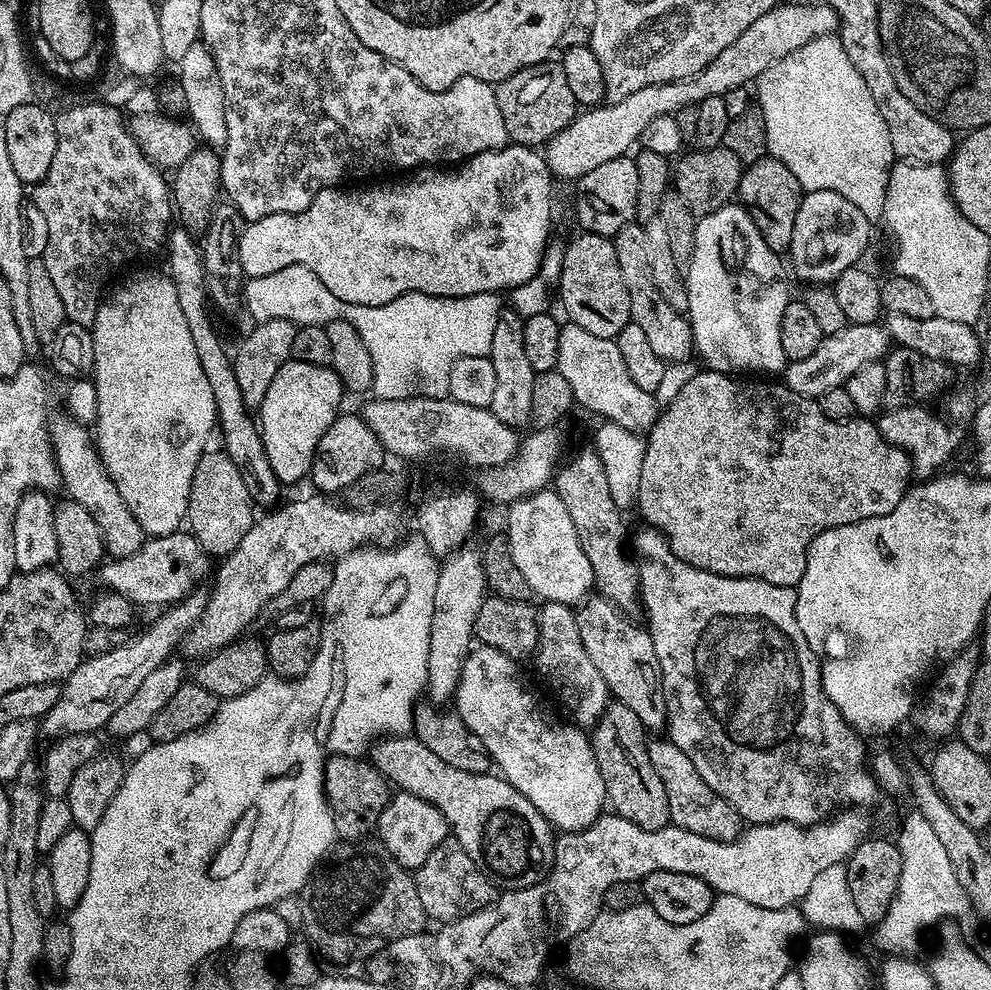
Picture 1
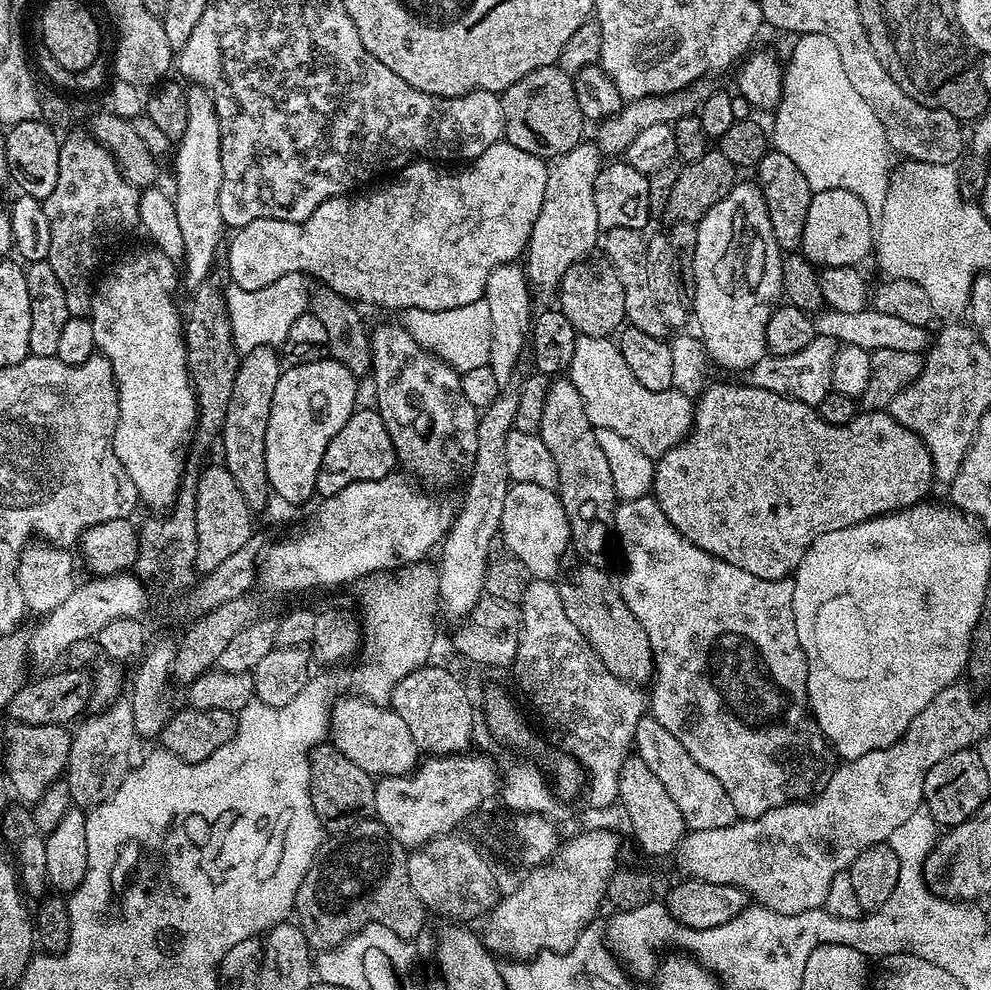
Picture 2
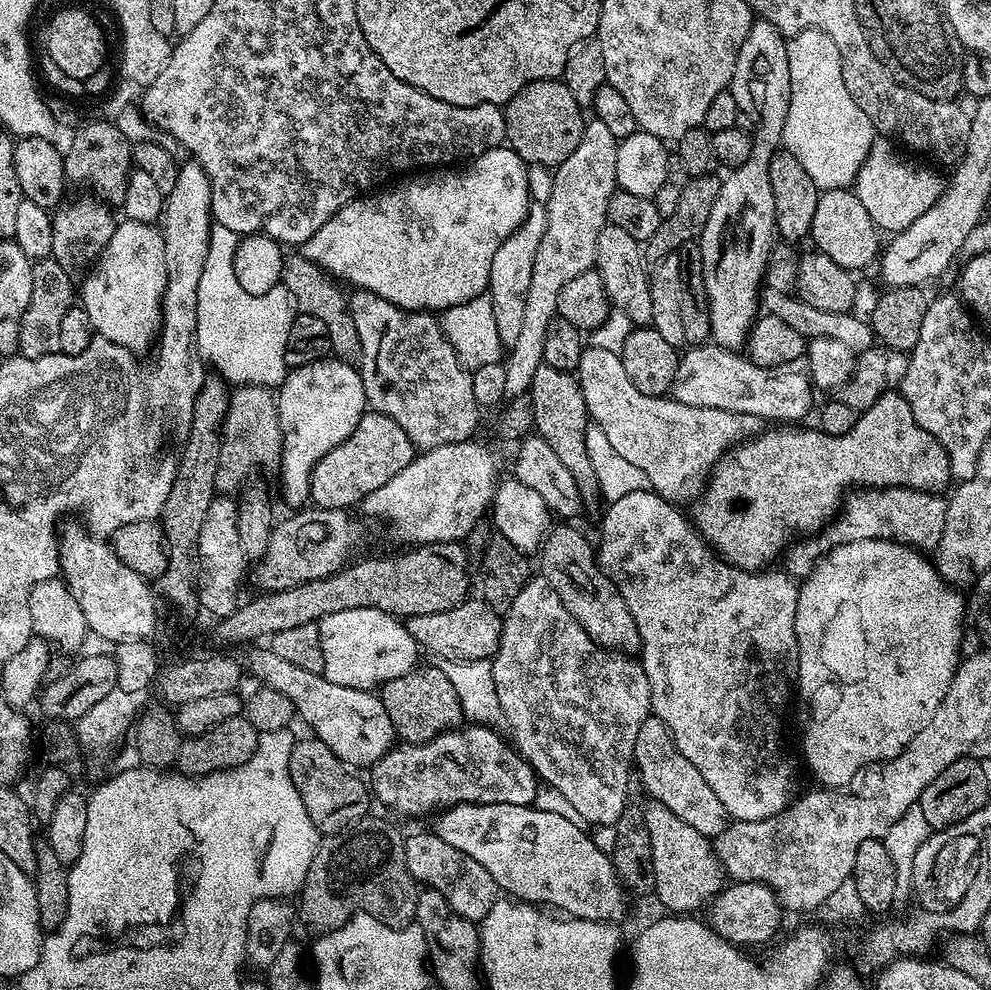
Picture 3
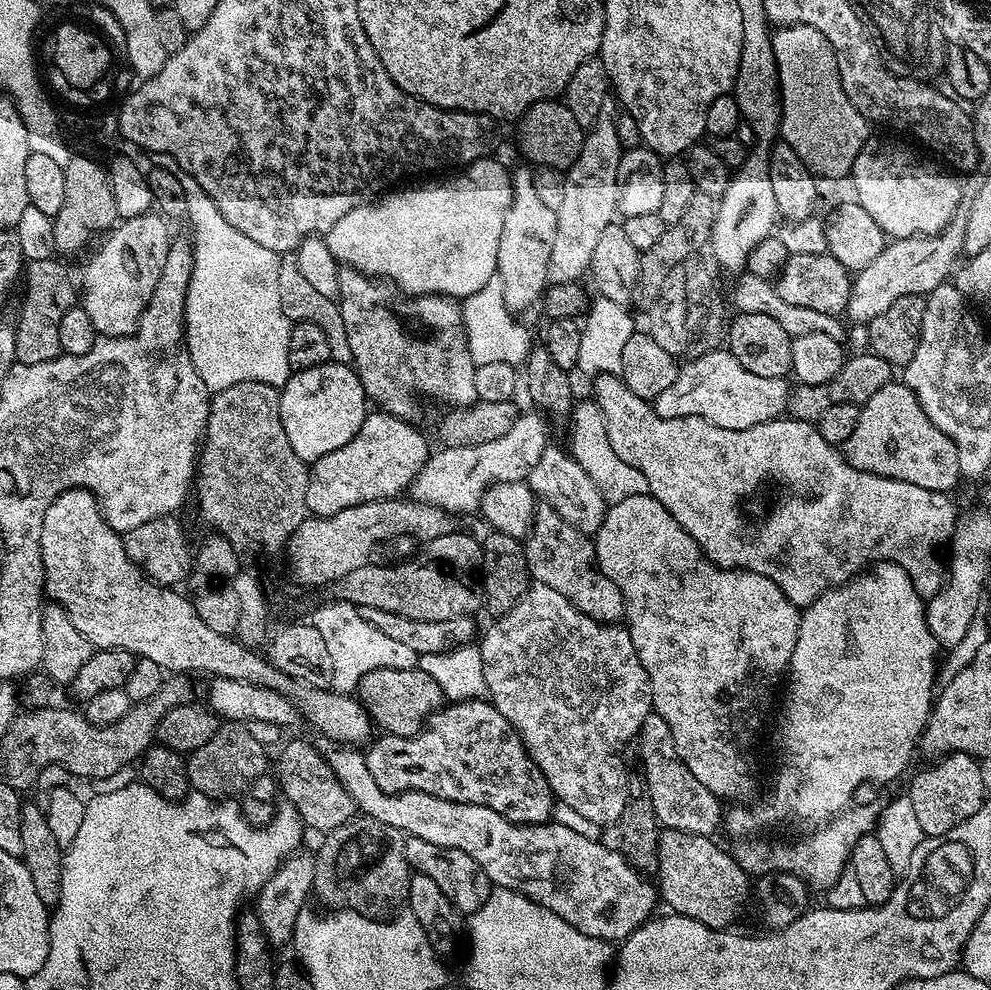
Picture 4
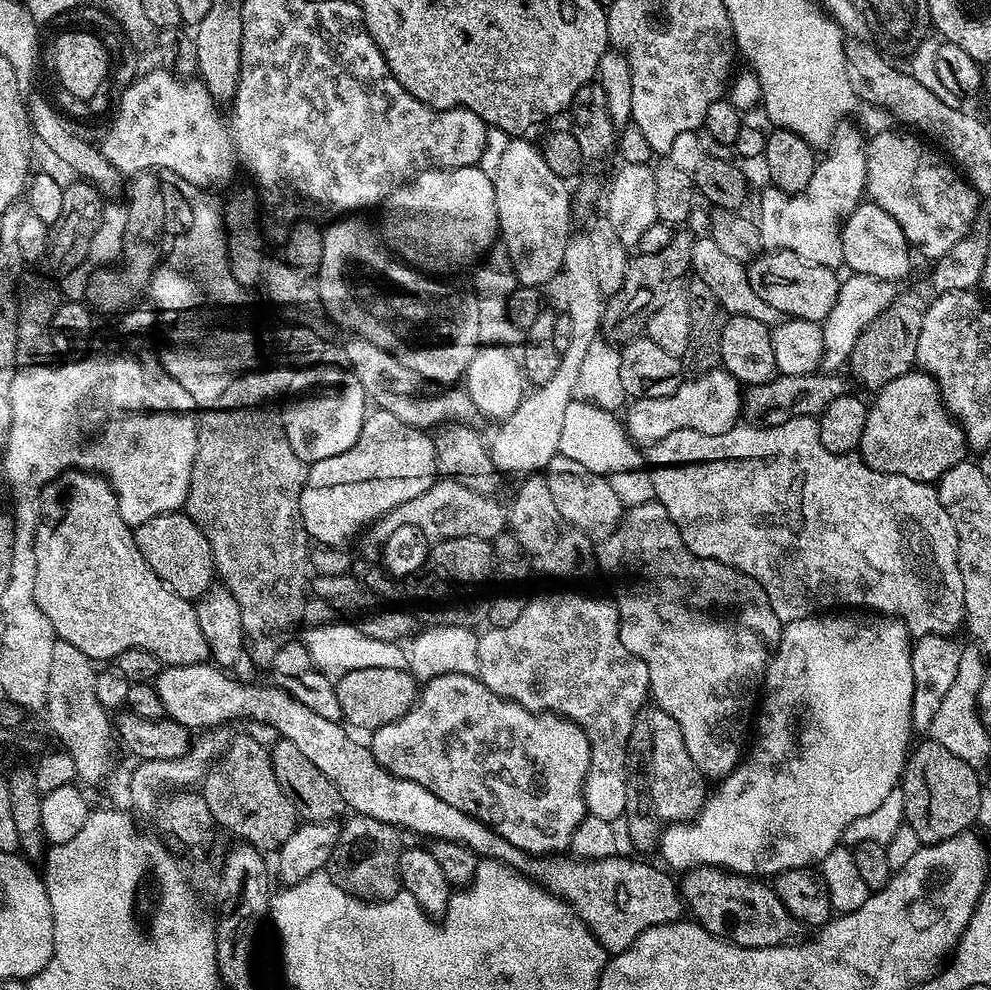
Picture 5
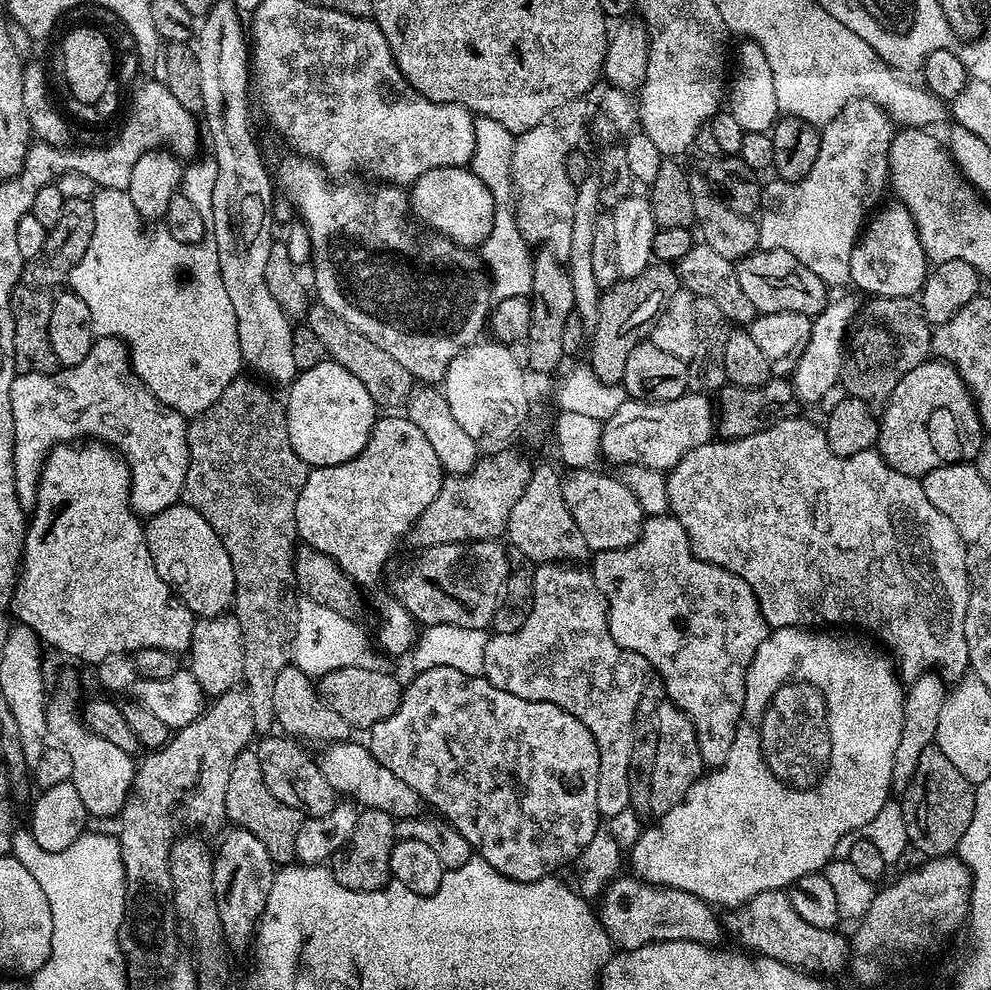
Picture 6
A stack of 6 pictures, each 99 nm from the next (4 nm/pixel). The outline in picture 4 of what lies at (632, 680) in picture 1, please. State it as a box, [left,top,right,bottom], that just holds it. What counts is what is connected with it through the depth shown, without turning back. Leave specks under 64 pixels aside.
[523,502,624,626]

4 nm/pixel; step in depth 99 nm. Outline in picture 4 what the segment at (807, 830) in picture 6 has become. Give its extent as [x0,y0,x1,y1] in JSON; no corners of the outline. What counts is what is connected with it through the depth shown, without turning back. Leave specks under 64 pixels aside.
[728,562,938,838]

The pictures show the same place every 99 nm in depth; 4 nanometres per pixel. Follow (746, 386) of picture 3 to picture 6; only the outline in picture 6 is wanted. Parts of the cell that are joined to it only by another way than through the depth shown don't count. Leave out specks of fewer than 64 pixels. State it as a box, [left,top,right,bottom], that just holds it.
[600,392,714,470]

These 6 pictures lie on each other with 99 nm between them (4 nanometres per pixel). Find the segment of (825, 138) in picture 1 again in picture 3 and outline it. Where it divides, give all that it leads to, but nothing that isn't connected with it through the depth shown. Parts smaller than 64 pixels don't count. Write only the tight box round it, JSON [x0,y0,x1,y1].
[783,28,874,189]

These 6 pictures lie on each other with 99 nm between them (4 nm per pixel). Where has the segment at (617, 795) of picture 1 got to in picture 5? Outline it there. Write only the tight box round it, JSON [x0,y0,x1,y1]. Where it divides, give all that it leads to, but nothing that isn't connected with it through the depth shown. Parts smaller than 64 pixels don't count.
[678,866,798,948]

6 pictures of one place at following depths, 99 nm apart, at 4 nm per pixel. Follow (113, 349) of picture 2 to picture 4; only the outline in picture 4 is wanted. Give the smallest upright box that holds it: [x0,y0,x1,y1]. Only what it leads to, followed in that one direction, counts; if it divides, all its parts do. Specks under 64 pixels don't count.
[82,210,170,336]

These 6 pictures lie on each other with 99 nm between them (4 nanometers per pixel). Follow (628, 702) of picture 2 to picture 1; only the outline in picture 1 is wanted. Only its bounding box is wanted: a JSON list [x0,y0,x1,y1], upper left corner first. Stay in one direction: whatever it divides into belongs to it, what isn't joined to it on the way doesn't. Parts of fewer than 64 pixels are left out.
[534,602,610,726]

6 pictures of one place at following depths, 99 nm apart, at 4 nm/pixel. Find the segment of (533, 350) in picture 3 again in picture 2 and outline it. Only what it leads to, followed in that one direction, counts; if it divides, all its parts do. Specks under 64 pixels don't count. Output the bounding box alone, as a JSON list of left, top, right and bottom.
[438,143,602,618]

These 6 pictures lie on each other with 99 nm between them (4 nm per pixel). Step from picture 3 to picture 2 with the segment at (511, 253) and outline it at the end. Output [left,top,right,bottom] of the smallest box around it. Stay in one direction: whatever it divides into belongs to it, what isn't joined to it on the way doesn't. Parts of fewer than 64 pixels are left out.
[484,263,533,386]

